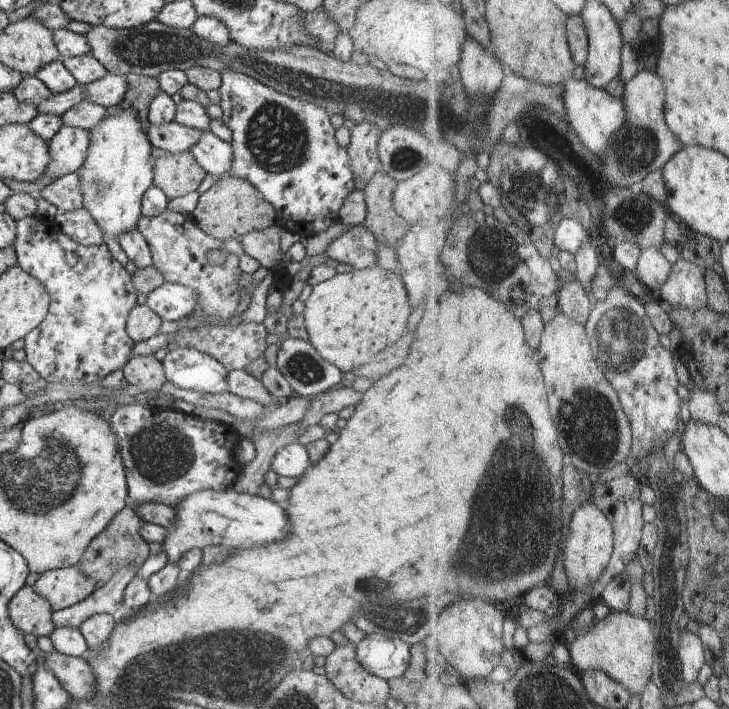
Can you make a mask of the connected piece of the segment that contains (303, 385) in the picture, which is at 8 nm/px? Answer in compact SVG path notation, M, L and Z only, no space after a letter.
M285 336L280 348L277 351L277 367L290 383L292 390L299 397L311 398L318 396L324 391L330 390L343 383L343 372L329 360L326 360L314 348L309 339L304 337Z

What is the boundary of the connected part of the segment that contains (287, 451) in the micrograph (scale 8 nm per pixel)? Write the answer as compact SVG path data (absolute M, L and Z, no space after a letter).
M298 442L290 443L276 451L271 468L278 476L298 478L311 464L307 450Z

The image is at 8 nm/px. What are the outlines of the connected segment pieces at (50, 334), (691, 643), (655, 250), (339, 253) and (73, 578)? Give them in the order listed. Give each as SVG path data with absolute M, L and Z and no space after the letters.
M34 216L20 219L16 223L18 231L14 247L17 264L40 280L51 296L48 314L25 336L25 360L48 383L68 381L90 385L108 376L113 370L123 369L132 357L132 347L135 344L125 329L128 313L135 307L138 294L133 285L133 276L112 257L106 244L84 247L60 232L56 224L41 224L40 219Z
M685 628L682 632L683 637L681 638L679 652L685 666L685 677L691 684L699 680L702 669L708 662L708 654L706 654L708 648L698 634L694 634Z
M659 246L646 248L636 274L652 289L661 289L673 276L672 264Z
M362 224L348 227L346 232L330 243L325 254L336 262L350 264L354 269L374 267L378 260L378 244L374 242L372 233Z
M76 564L47 570L41 574L33 587L50 601L54 611L59 611L88 598L97 590L99 583L87 577Z

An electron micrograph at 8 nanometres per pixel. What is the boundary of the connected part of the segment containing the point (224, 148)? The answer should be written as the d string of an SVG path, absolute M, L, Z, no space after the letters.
M204 131L189 151L206 173L216 178L229 174L233 159L231 143L218 138L212 131Z

